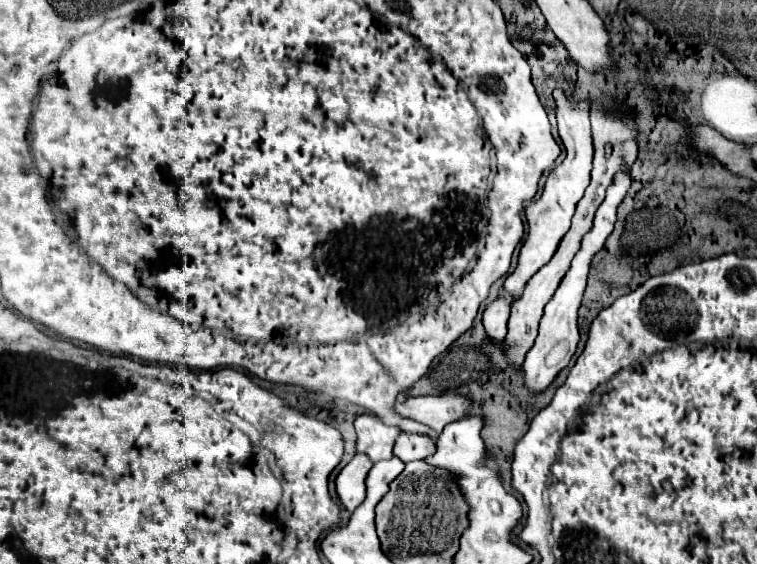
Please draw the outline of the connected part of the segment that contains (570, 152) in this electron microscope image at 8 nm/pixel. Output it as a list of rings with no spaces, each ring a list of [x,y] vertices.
[[[555,90],[553,98],[557,102],[559,136],[565,144],[567,156],[559,166],[555,166],[549,172],[543,194],[525,208],[525,216],[527,216],[527,222],[529,222],[529,236],[521,246],[519,264],[517,264],[515,272],[509,274],[505,278],[505,284],[503,284],[503,290],[507,294],[511,294],[513,302],[519,300],[519,296],[523,294],[527,282],[533,278],[533,274],[537,274],[553,258],[553,254],[557,252],[557,246],[559,246],[561,238],[569,230],[575,206],[581,200],[585,188],[589,186],[589,172],[591,172],[591,160],[593,160],[593,142],[591,142],[591,126],[589,126],[589,112],[587,112],[589,104],[587,102],[575,102],[573,98],[565,96],[563,90]]]

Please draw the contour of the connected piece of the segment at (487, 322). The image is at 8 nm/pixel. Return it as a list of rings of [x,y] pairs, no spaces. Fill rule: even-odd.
[[[501,290],[499,298],[495,302],[491,302],[483,312],[483,326],[493,344],[501,344],[505,340],[507,320],[509,320],[509,312],[511,312],[509,304],[511,304],[511,298],[507,294],[503,294],[503,290]]]

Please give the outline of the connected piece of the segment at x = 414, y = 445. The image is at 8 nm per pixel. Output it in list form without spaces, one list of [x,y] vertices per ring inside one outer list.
[[[401,434],[393,448],[393,454],[405,464],[413,460],[425,460],[433,452],[435,452],[435,442],[427,436],[417,436],[417,434]]]

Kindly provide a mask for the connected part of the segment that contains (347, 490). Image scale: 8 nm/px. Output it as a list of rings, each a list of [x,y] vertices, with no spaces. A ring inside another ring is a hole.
[[[357,454],[337,476],[335,490],[339,496],[339,502],[353,512],[365,498],[365,478],[371,470],[371,462],[367,456]]]

